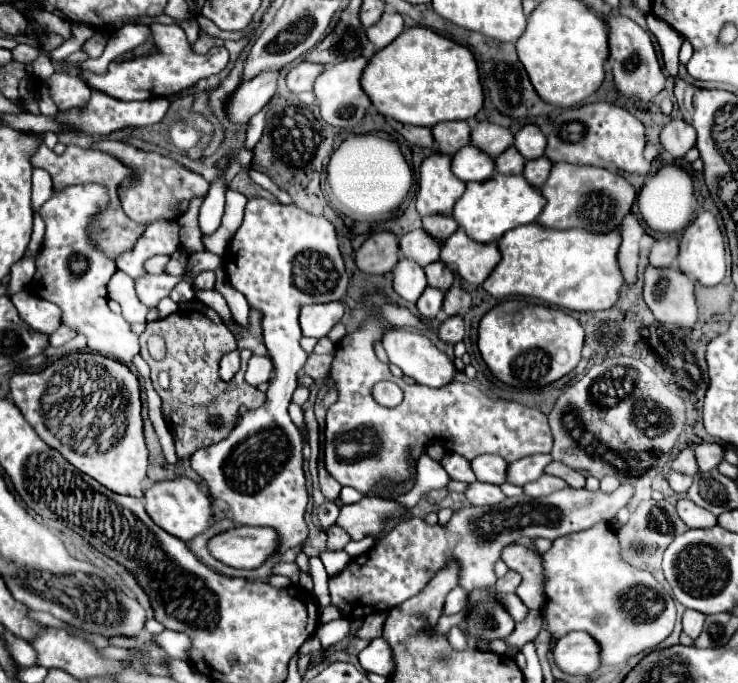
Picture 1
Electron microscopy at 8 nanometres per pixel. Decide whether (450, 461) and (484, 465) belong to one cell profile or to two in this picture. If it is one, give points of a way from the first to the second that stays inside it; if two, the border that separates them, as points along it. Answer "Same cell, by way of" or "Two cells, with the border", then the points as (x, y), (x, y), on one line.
Two cells, with the border (471, 461), (471, 466), (473, 472), (475, 473), (475, 476), (477, 477), (477, 481)

